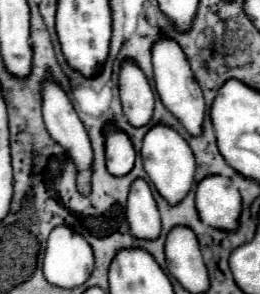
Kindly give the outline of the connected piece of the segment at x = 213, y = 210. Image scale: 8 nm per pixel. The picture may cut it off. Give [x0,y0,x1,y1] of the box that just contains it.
[195,176,241,230]

